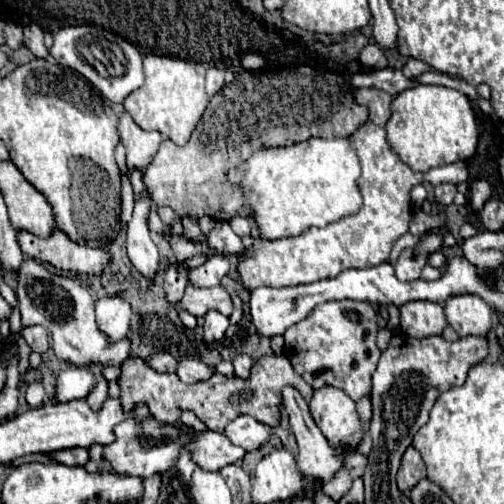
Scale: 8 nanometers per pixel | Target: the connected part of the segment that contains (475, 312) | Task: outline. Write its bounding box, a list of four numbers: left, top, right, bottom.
[445,295,493,337]

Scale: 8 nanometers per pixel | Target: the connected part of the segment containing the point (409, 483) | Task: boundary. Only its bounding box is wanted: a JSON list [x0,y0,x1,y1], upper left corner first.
[397,445,427,491]

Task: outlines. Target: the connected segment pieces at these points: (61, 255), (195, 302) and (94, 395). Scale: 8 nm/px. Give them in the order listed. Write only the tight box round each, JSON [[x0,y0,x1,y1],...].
[[17,231,111,275],[177,285,233,317],[85,377,109,409]]

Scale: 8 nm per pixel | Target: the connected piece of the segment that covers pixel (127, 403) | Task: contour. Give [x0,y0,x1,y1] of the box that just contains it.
[121,355,313,433]

